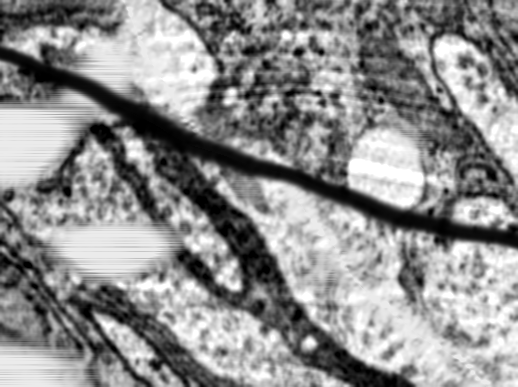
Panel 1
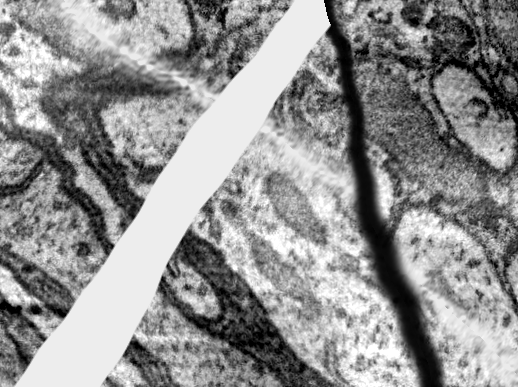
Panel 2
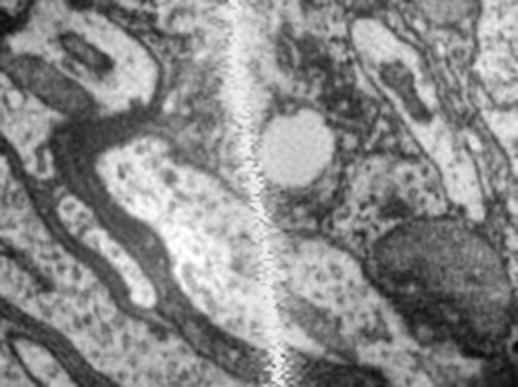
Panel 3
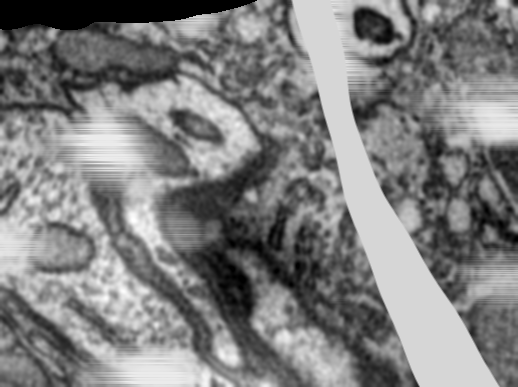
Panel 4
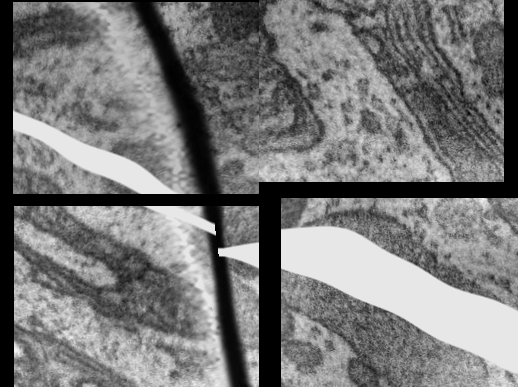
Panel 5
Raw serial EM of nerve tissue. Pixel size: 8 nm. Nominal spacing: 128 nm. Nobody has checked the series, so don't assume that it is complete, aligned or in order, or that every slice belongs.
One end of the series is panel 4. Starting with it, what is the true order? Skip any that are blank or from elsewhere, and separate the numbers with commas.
4, 3, 1, 2, 5

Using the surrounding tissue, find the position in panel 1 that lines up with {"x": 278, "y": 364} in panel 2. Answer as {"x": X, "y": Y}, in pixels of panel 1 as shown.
{"x": 278, "y": 322}

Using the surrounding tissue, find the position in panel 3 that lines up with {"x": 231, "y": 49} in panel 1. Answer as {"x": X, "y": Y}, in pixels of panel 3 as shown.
{"x": 148, "y": 35}

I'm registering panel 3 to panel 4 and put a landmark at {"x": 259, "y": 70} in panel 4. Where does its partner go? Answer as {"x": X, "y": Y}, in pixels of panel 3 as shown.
{"x": 178, "y": 15}

